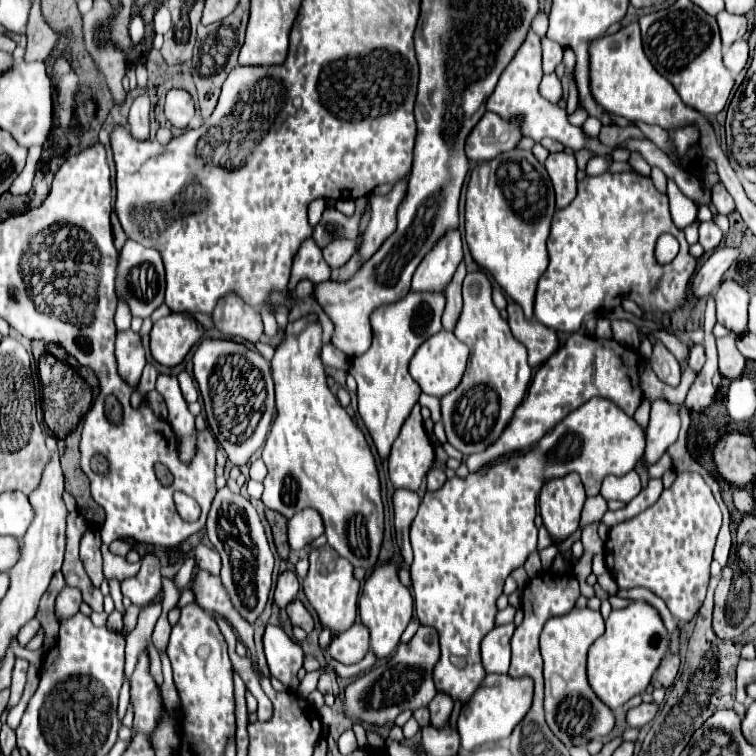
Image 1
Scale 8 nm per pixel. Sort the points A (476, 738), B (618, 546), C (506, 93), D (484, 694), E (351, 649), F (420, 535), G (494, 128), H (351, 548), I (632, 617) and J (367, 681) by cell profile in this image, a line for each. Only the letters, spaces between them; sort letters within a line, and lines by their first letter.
A D
B
C
E
F
G
H
I
J

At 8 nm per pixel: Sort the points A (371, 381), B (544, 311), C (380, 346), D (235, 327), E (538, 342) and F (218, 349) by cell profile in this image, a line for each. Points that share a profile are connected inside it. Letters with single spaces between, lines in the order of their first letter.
A C
B
D
E
F

